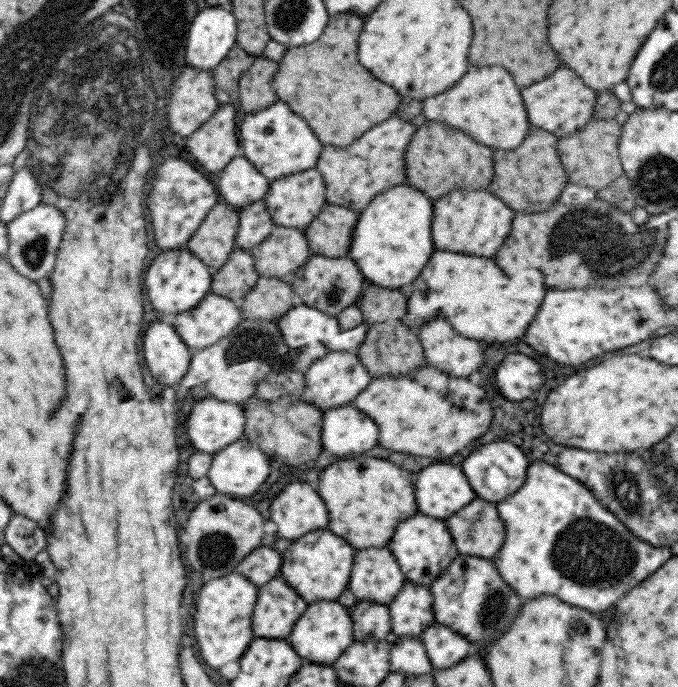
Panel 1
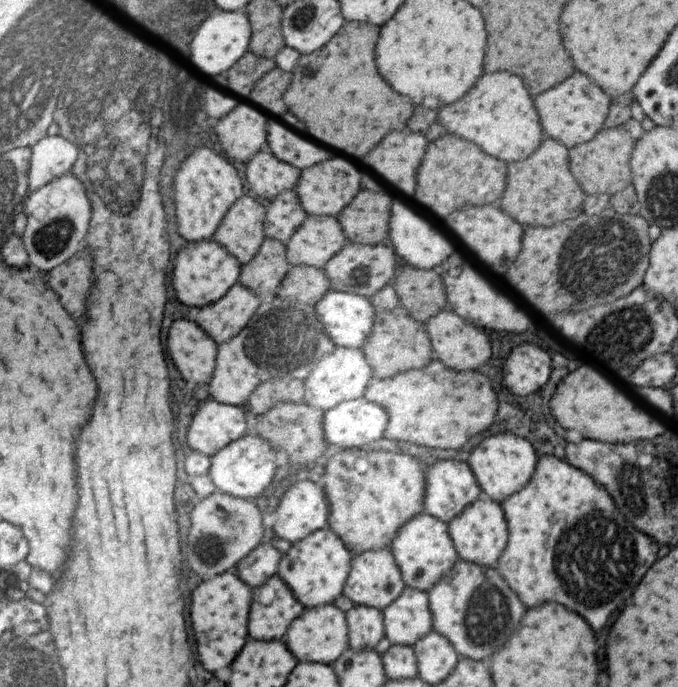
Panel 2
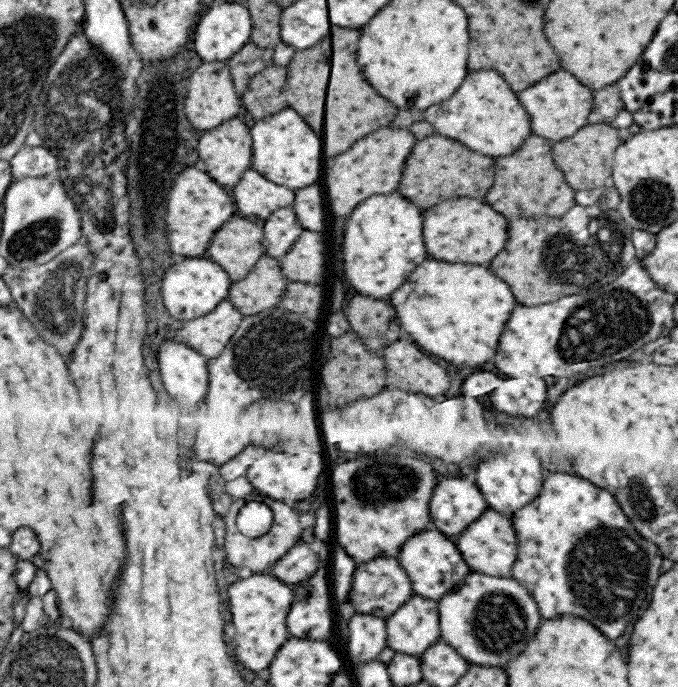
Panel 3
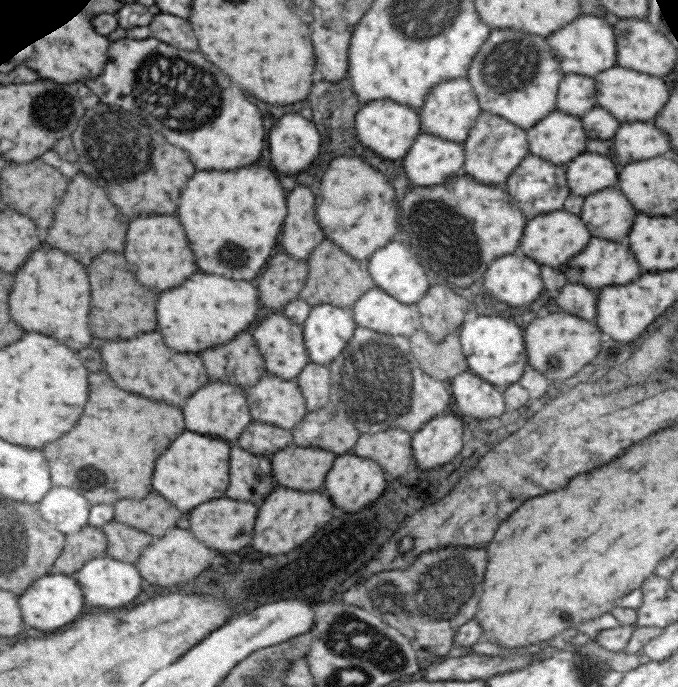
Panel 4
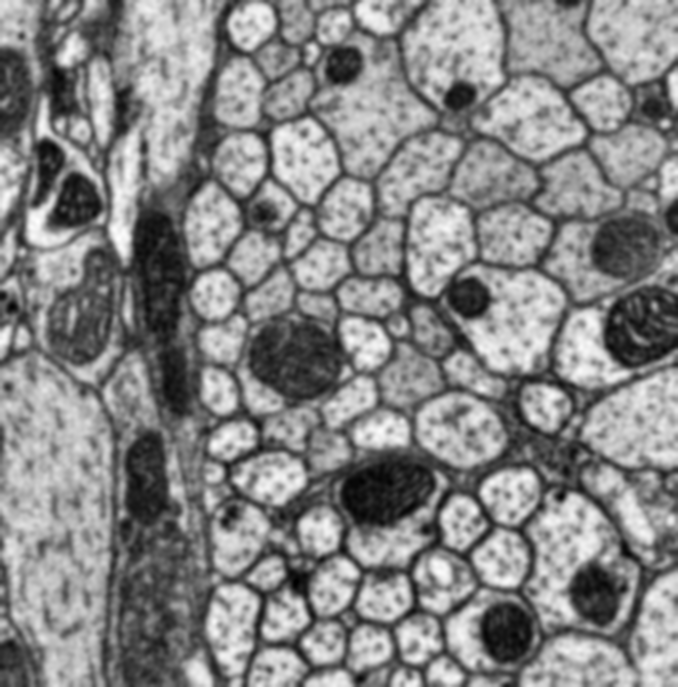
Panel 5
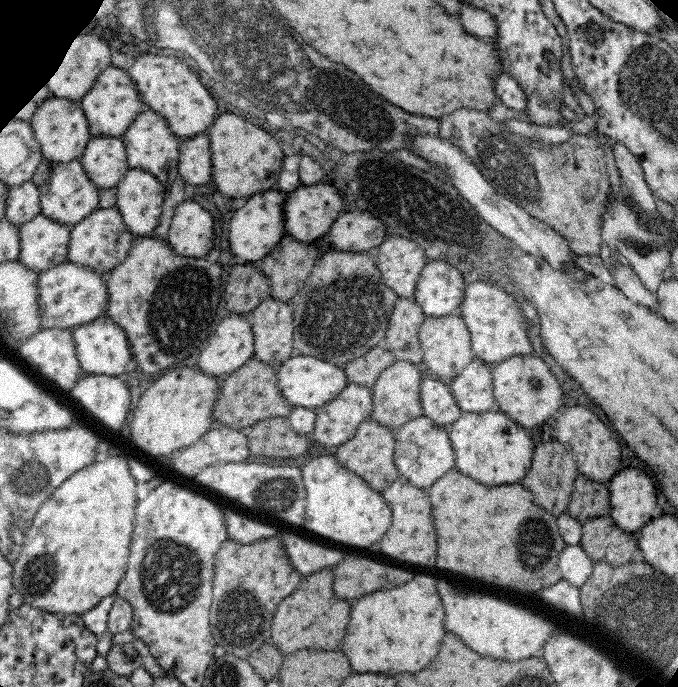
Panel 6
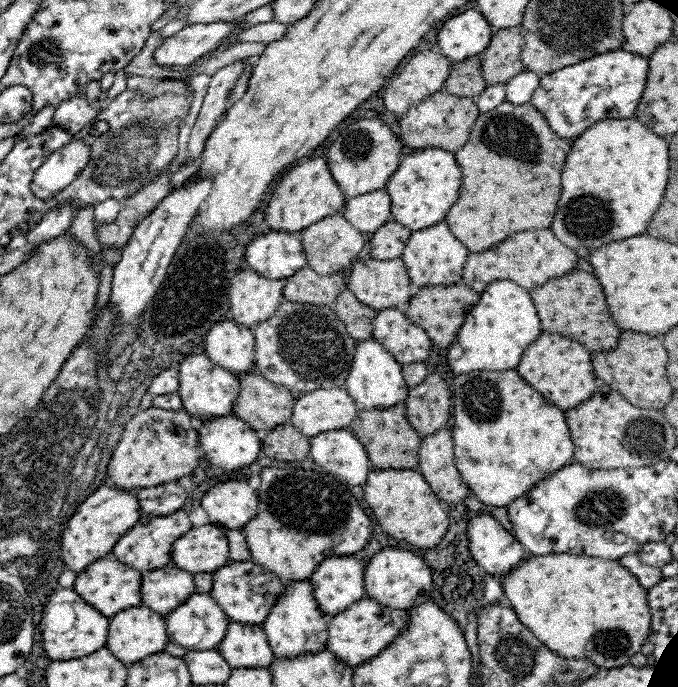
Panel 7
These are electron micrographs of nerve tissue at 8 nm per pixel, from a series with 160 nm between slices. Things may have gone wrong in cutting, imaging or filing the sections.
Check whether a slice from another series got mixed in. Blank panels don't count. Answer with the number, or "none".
none

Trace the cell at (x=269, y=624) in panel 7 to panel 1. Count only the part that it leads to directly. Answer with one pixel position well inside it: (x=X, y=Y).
(x=422, y=544)

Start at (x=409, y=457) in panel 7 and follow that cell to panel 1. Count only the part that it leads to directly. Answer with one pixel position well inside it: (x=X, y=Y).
(x=391, y=349)

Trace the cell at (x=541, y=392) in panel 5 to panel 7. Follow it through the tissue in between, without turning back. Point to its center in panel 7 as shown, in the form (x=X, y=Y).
(x=495, y=549)

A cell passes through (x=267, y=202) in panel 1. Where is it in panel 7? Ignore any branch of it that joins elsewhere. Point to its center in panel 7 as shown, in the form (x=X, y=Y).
(x=433, y=256)

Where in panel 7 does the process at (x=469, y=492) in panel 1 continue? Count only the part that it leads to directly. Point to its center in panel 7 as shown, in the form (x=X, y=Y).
(x=336, y=583)

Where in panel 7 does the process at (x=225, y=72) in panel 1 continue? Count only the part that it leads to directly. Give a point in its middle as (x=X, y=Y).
(x=464, y=79)

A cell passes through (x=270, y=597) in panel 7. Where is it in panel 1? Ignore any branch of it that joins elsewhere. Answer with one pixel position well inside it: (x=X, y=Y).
(x=376, y=577)

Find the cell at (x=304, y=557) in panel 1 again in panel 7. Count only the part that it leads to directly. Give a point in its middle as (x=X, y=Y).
(x=205, y=549)

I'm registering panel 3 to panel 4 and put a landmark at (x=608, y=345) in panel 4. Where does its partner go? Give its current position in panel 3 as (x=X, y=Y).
(x=241, y=574)

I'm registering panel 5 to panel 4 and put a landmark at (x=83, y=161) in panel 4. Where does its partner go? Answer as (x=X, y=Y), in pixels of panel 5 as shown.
(x=623, y=209)

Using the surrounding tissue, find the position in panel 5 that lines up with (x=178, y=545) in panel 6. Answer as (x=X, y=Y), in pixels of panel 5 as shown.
(x=618, y=343)

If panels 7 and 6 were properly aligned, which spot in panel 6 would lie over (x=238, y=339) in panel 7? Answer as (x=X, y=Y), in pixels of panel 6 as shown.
(x=346, y=251)

